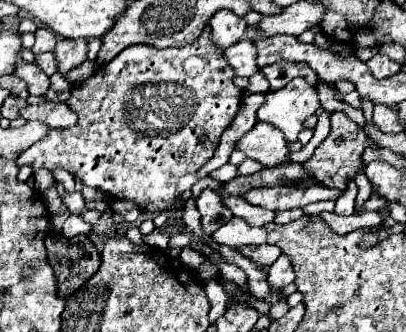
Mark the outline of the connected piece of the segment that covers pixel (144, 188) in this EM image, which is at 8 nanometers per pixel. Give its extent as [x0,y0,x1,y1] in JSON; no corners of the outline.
[16,25,242,213]

